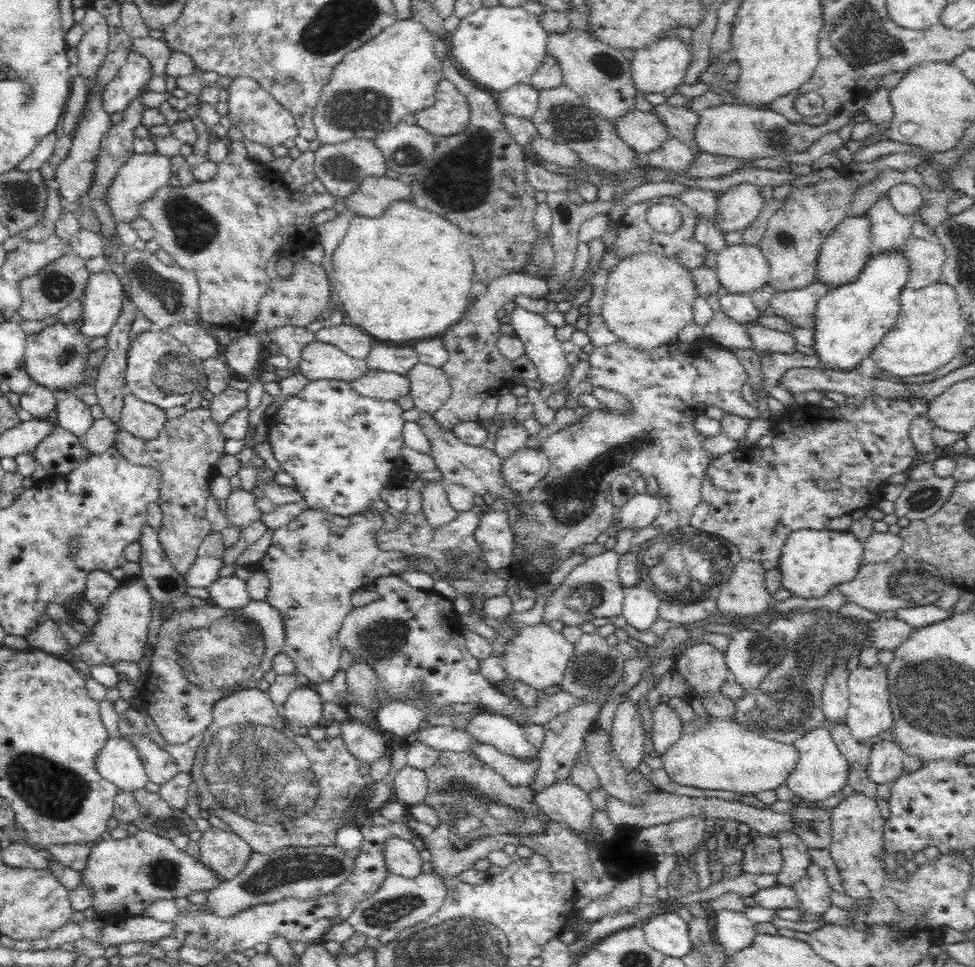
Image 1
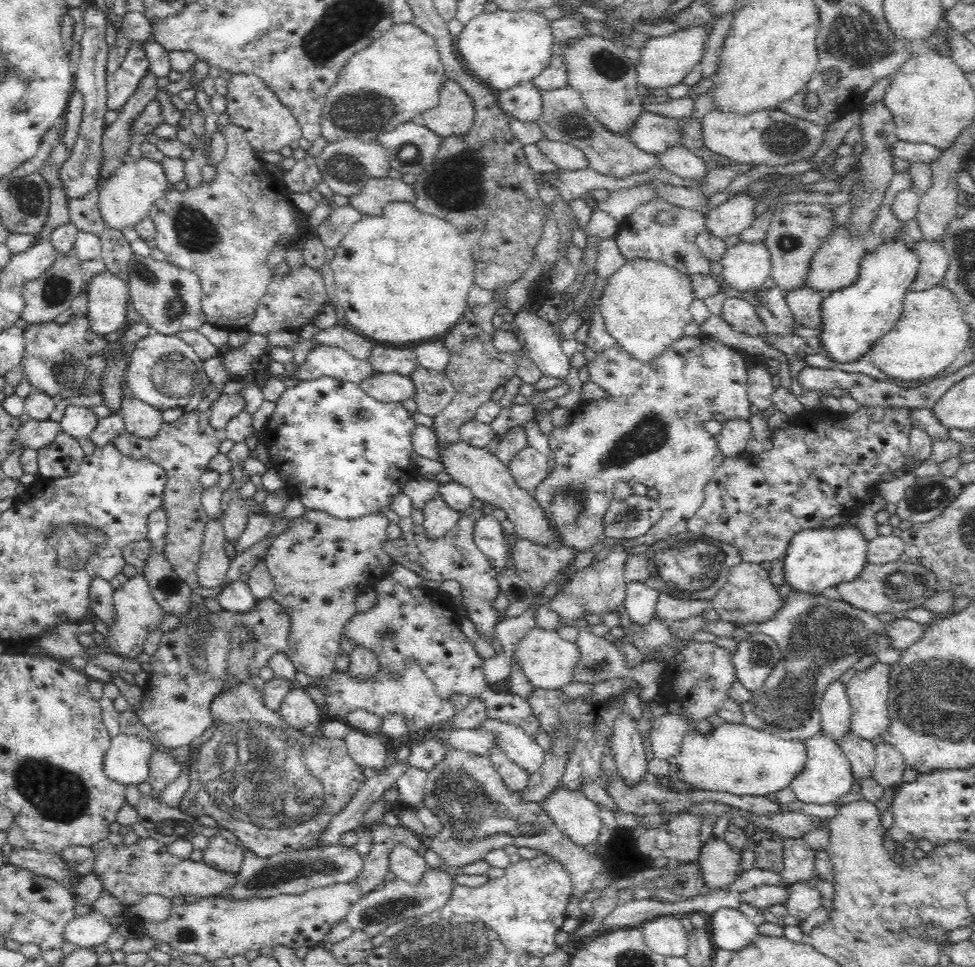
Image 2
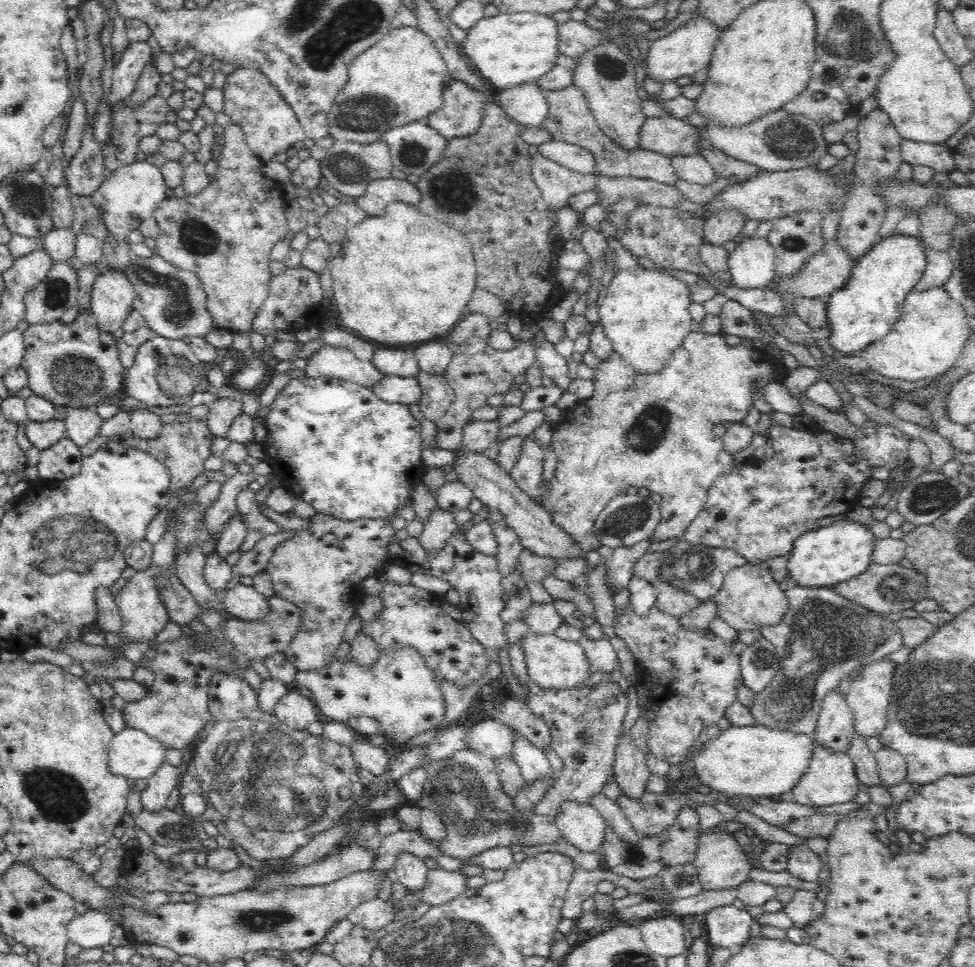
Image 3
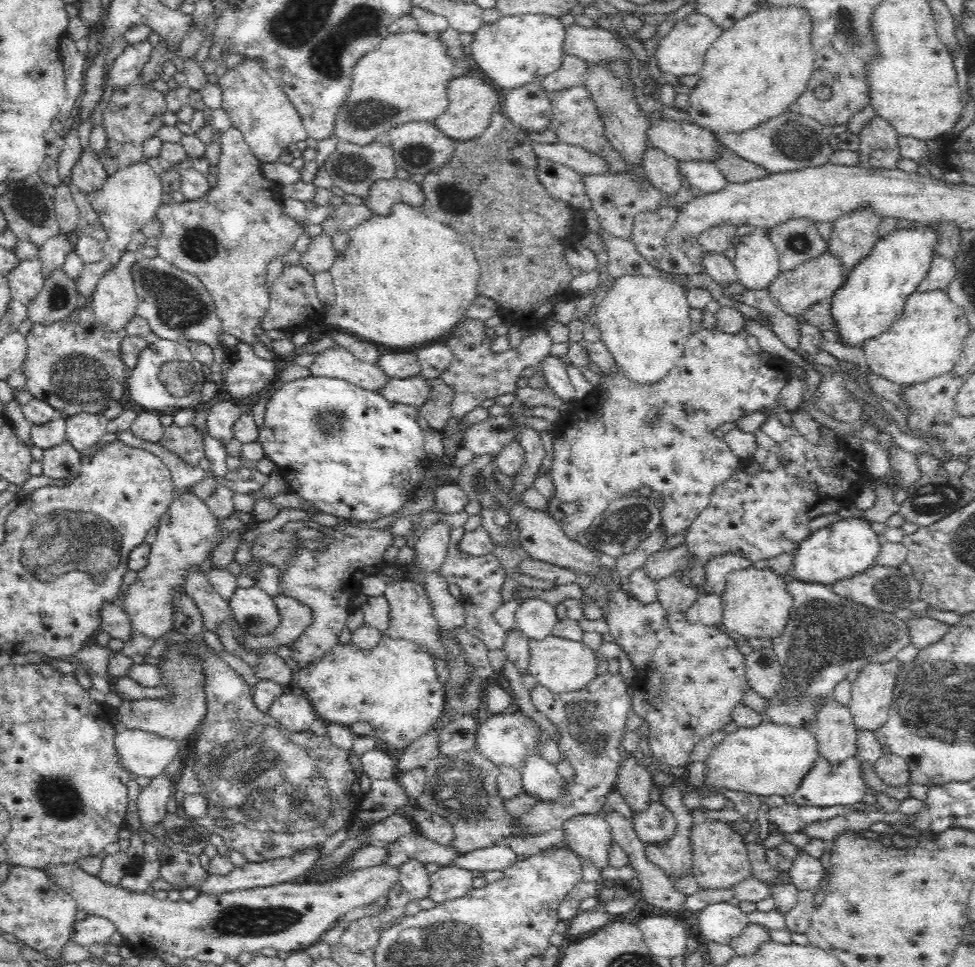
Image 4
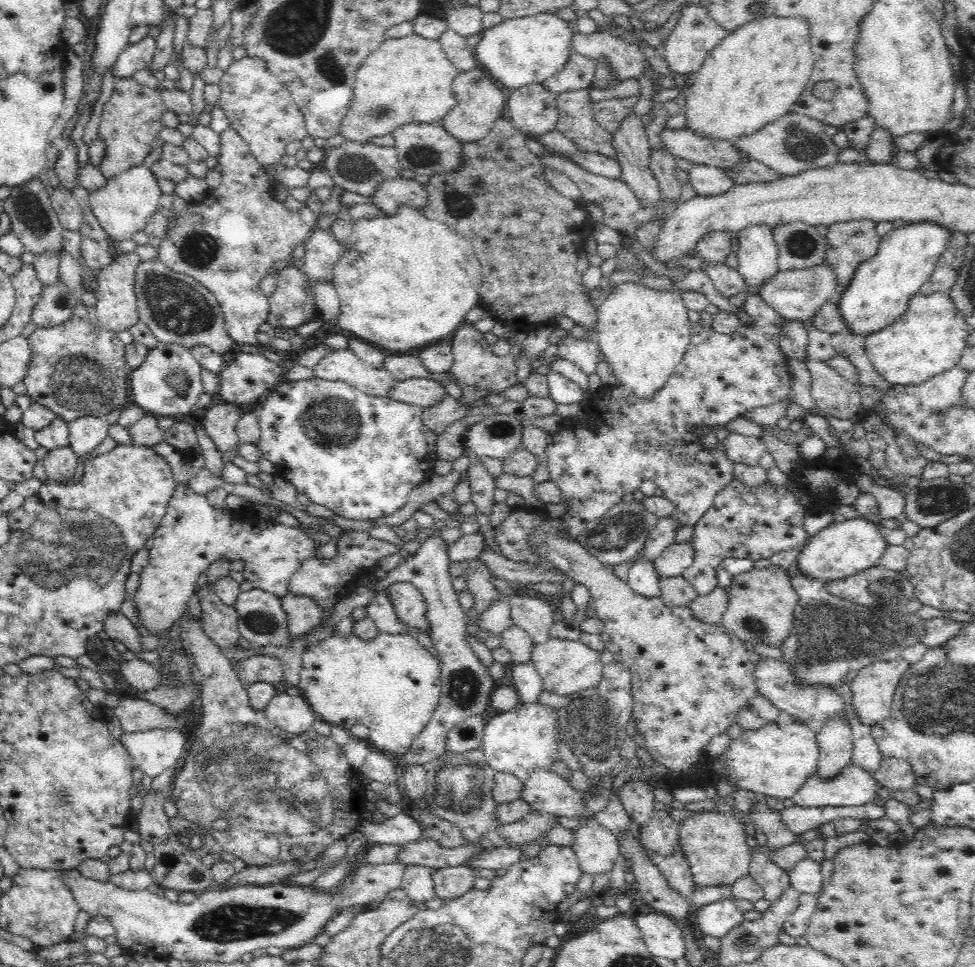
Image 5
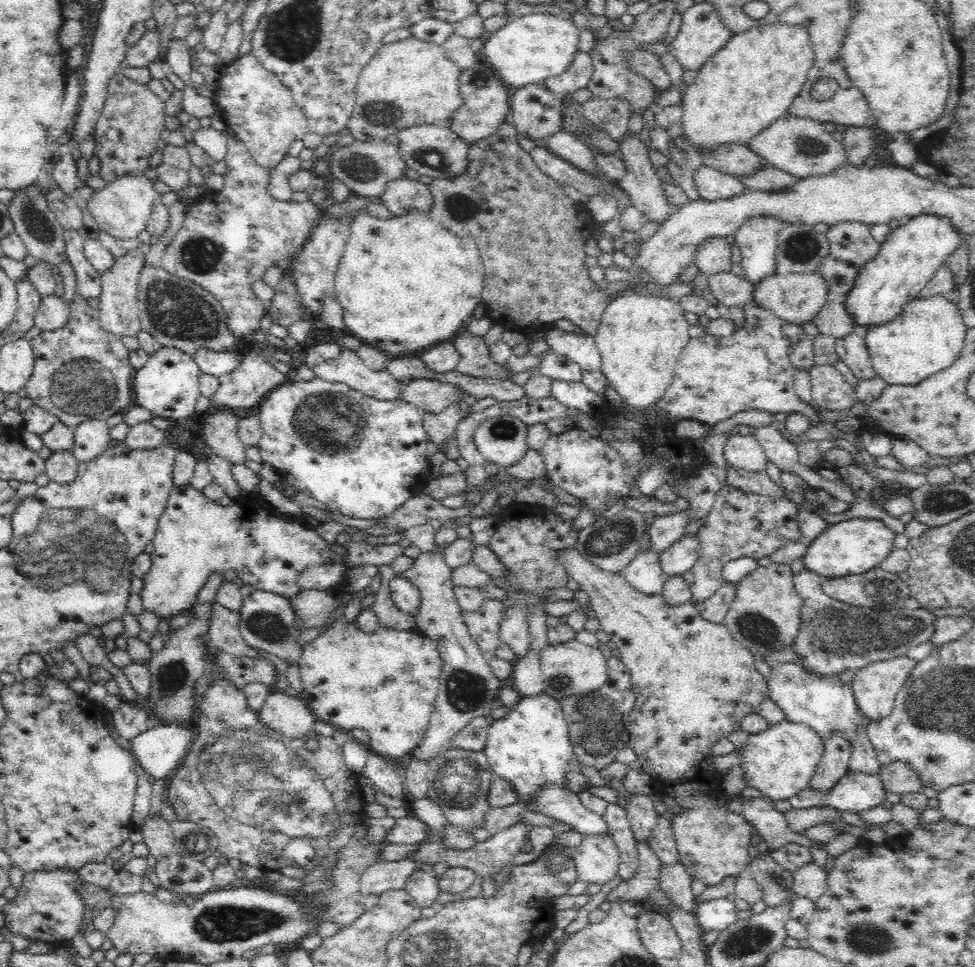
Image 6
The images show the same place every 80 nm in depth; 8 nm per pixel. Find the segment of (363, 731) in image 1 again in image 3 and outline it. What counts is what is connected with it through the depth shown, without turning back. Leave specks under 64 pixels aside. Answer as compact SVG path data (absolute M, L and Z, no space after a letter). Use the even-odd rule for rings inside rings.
M365 736L356 738L356 742L352 742L350 748L358 766L375 776L382 776L388 770L394 756L387 749L366 742Z

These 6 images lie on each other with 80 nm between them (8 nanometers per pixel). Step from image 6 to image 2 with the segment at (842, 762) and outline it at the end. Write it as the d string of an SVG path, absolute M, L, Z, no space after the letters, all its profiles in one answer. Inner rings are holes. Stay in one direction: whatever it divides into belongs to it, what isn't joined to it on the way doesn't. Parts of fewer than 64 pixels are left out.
M840 680L830 684L824 693L819 714L821 715L820 730L822 734L833 738L840 744L840 738L848 734L852 705L850 704L847 687Z

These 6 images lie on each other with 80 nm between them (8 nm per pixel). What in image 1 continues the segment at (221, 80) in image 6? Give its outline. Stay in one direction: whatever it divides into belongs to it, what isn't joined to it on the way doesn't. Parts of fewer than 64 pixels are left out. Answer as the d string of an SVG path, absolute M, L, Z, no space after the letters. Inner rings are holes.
M239 76L232 79L227 88L229 96L229 117L232 126L238 127L245 136L245 140L270 147L283 145L286 140L292 140L299 135L296 120L284 105L280 104L260 83L252 77Z

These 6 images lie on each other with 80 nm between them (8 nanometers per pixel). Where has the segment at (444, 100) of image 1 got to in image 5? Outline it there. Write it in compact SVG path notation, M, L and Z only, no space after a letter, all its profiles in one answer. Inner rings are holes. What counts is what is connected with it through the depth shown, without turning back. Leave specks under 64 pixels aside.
M480 67L466 72L461 71L454 79L452 91L456 97L456 106L448 112L442 126L461 143L474 142L484 138L492 130L494 123L505 116L507 99L504 98L504 92L498 88L496 83L497 81L490 76L490 73L484 72Z

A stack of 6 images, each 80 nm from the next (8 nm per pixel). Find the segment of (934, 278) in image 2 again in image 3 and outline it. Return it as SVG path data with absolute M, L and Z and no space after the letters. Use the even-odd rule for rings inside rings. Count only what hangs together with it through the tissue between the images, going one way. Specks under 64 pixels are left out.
M924 247L924 253L926 253L926 270L914 286L913 290L916 292L922 292L934 287L944 287L954 270L954 263L948 251Z

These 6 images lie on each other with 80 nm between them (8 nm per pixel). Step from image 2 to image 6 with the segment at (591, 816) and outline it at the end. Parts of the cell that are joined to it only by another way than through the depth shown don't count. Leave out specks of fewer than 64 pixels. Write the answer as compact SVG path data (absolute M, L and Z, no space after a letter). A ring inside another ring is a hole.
M586 835L582 844L571 850L580 880L604 885L618 875L621 855L612 836Z

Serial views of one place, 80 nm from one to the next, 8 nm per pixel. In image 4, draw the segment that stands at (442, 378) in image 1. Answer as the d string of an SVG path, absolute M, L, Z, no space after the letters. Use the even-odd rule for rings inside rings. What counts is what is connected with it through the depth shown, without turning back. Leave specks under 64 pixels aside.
M440 379L426 380L433 388L433 392L428 402L419 407L419 413L422 415L422 418L426 419L426 422L432 429L442 432L444 426L448 424L448 420L452 418L454 395L441 385Z

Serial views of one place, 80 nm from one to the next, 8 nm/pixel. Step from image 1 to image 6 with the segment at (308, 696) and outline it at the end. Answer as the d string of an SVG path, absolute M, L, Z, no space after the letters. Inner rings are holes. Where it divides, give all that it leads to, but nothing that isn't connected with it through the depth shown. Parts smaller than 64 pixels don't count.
M272 690L257 713L262 725L267 724L268 728L292 739L306 738L318 720L299 695L294 697L277 690Z

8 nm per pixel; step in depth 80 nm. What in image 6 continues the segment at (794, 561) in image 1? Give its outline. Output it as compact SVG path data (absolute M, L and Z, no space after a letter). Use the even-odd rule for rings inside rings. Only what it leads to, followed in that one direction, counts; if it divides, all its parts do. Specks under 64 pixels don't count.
M845 517L839 523L830 524L812 542L808 542L802 562L808 571L818 573L822 579L862 574L888 558L895 548L894 540L896 533L882 520Z

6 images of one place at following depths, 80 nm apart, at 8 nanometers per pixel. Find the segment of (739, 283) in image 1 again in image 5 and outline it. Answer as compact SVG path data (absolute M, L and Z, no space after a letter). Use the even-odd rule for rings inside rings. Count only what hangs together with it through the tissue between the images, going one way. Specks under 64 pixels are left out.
M753 224L738 232L737 270L749 287L759 287L778 271L778 245L770 225Z

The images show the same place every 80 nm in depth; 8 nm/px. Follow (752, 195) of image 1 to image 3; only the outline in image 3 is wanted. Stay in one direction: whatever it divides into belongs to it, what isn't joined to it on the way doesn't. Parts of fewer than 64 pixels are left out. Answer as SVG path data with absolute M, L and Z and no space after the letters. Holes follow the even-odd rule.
M735 208L720 210L704 222L703 242L724 246L730 240L738 240L747 220L748 218Z

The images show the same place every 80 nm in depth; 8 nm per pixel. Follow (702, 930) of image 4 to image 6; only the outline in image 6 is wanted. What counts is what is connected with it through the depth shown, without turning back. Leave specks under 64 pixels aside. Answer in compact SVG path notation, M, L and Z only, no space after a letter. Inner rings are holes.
M726 898L696 903L694 913L704 933L712 931L720 934L738 920L734 901L728 901Z

